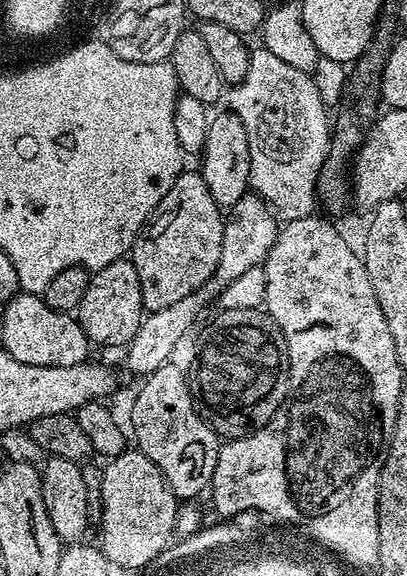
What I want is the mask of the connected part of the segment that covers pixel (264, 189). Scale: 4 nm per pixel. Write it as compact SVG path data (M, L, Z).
M257 46L251 50L249 70L239 83L236 83L227 94L227 101L229 100L228 109L235 115L241 117L241 124L245 127L249 139L249 154L250 154L250 189L254 191L259 197L263 198L273 210L285 220L301 219L306 215L314 213L317 206L316 182L320 176L321 165L328 156L328 149L331 146L331 120L327 105L322 100L319 90L308 72L303 72L289 64L283 62L281 58L269 51L264 46Z

